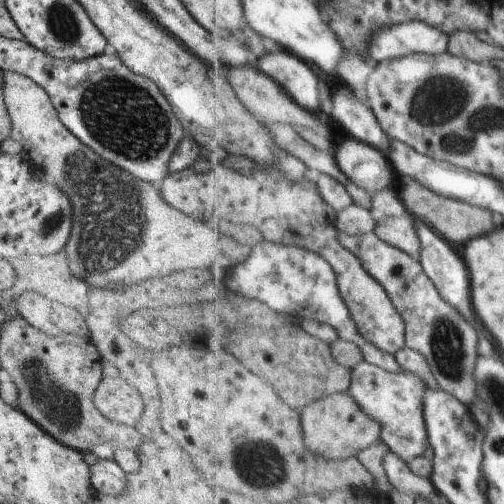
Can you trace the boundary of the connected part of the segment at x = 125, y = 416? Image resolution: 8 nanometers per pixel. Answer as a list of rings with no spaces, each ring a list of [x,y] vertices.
[[[118,376],[103,377],[93,391],[92,402],[100,416],[117,425],[134,427],[143,412],[137,389]]]

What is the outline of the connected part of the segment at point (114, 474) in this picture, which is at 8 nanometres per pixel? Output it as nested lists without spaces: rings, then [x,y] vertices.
[[[95,460],[89,466],[89,478],[95,491],[103,496],[120,496],[127,484],[124,472],[111,460]]]

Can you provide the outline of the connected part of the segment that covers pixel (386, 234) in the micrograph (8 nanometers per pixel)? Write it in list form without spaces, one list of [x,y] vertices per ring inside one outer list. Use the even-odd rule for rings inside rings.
[[[412,216],[385,217],[378,221],[373,233],[378,234],[385,242],[413,255],[415,259],[421,258],[421,240]]]

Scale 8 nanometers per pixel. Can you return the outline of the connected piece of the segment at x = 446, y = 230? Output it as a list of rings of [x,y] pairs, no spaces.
[[[404,176],[401,178],[402,189],[400,195],[404,201],[408,212],[423,221],[426,221],[436,232],[443,236],[453,244],[461,244],[467,242],[469,238],[475,236],[485,236],[491,234],[495,230],[495,218],[490,210],[483,210],[471,203],[460,201],[458,198],[444,197],[443,194],[437,194],[435,191],[423,186],[422,182]]]

